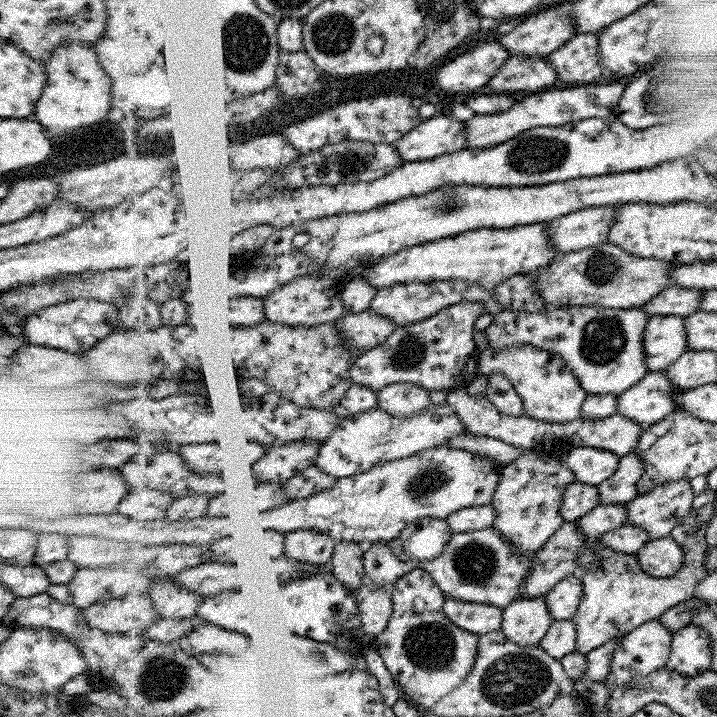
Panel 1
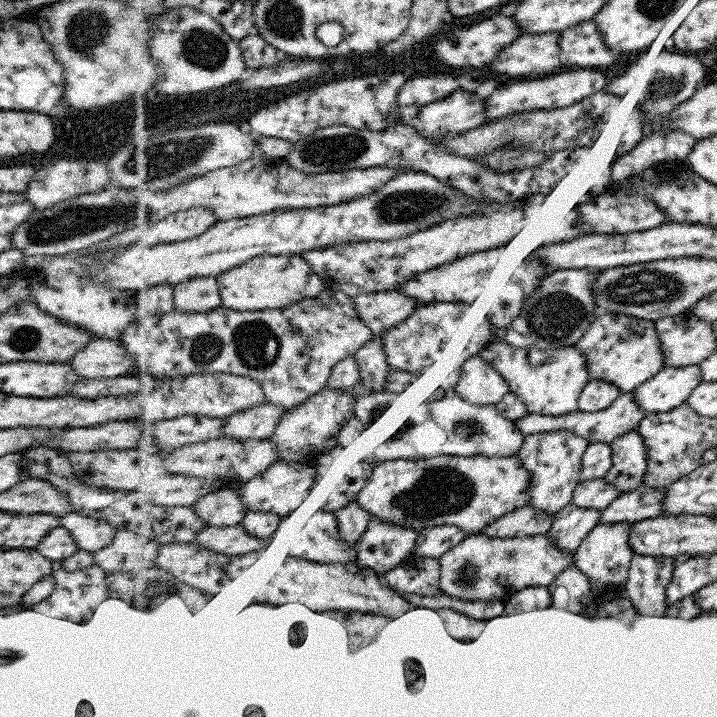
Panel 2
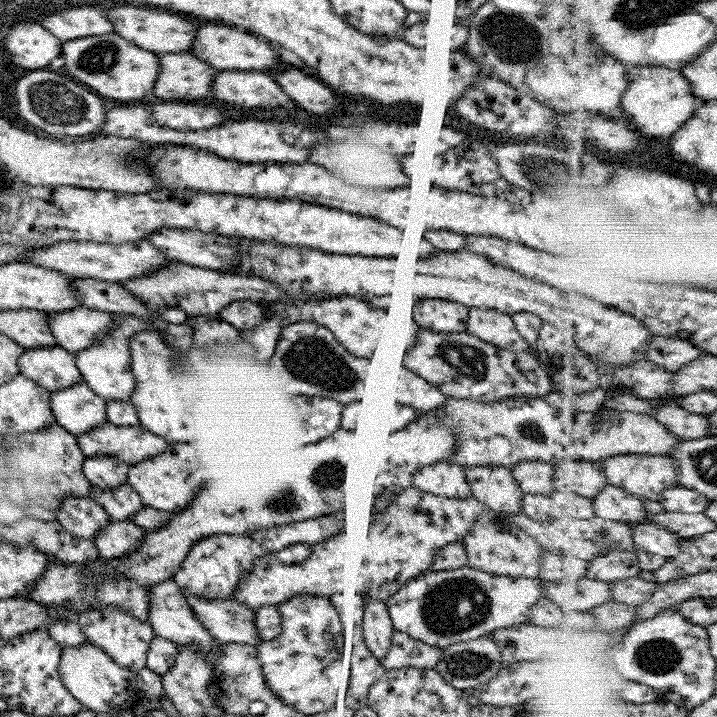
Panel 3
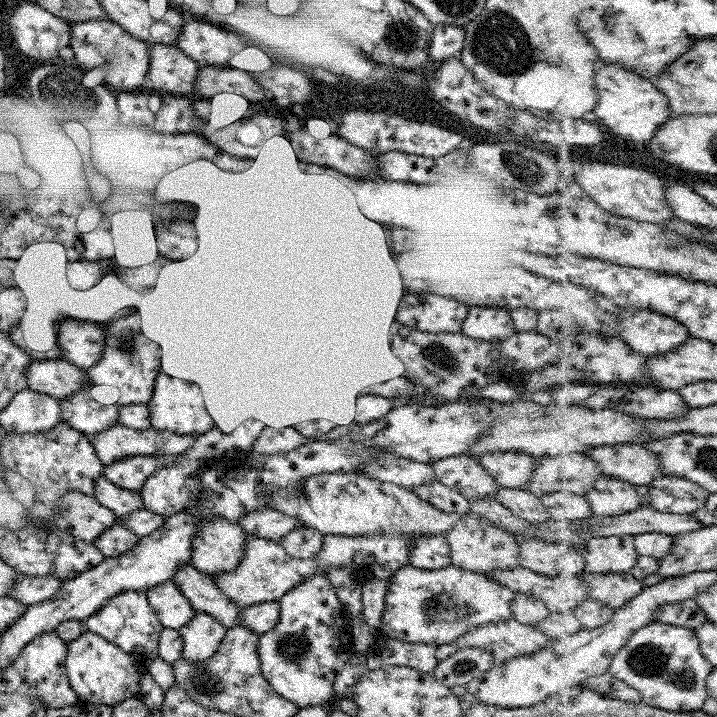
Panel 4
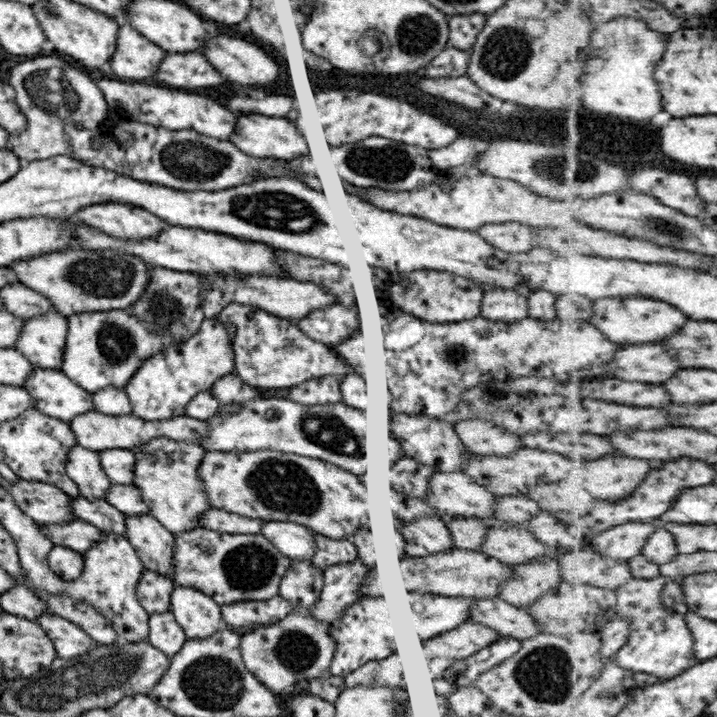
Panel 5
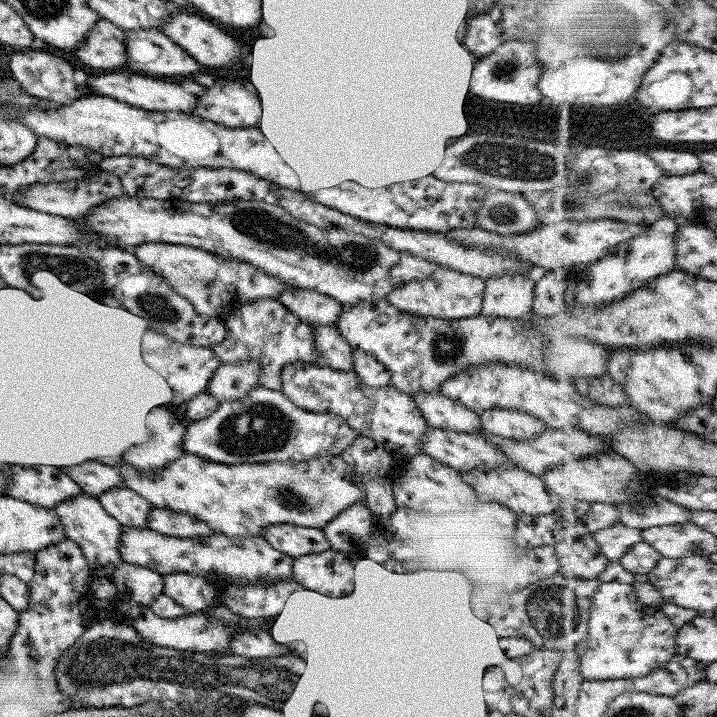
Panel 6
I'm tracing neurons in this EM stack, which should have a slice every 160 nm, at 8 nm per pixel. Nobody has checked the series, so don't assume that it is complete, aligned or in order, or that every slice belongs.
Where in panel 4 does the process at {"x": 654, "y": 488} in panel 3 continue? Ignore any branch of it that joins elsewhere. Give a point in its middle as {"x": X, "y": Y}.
{"x": 630, "y": 462}

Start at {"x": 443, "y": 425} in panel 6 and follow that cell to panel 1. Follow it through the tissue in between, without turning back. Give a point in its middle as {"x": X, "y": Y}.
{"x": 211, "y": 457}

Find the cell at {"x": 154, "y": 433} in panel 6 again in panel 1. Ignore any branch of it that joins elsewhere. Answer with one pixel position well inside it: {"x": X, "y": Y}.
{"x": 528, "y": 498}

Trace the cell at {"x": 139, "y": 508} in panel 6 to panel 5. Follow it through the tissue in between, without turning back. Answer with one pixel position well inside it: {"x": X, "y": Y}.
{"x": 152, "y": 542}

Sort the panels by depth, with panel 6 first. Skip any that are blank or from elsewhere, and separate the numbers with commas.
6, 2, 5, 1, 4, 3

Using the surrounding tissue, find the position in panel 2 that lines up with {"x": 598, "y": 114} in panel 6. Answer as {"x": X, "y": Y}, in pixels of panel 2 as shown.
{"x": 104, "y": 111}

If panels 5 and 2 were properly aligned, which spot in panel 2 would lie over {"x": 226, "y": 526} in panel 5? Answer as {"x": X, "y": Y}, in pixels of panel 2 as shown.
{"x": 491, "y": 530}

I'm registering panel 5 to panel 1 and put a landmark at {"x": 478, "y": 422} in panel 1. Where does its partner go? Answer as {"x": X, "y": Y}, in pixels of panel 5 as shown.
{"x": 235, "y": 426}

